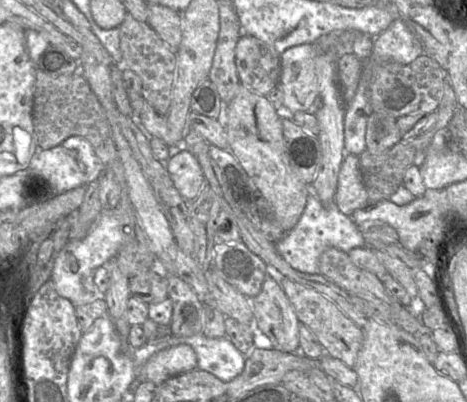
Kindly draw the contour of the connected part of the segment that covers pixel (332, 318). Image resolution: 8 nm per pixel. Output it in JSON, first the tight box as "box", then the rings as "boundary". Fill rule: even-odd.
{"box":[279,278,364,368],"boundary":[[[289,278],[279,279],[300,324],[306,325],[316,335],[325,354],[342,361],[350,368],[354,368],[364,340],[363,330],[321,293]]]}

